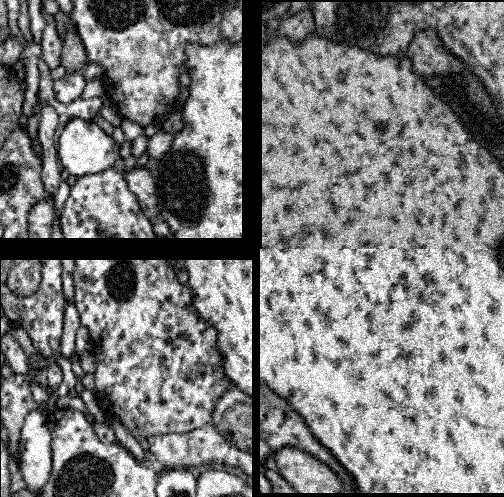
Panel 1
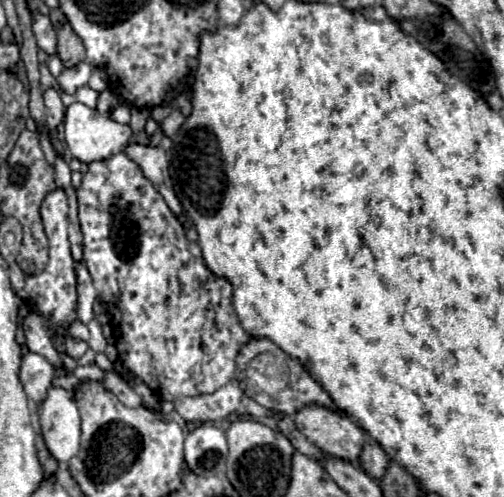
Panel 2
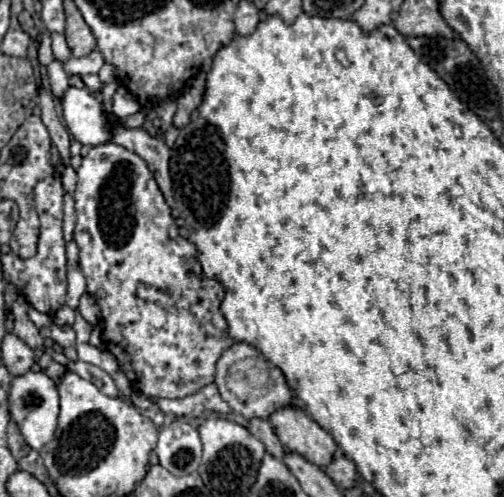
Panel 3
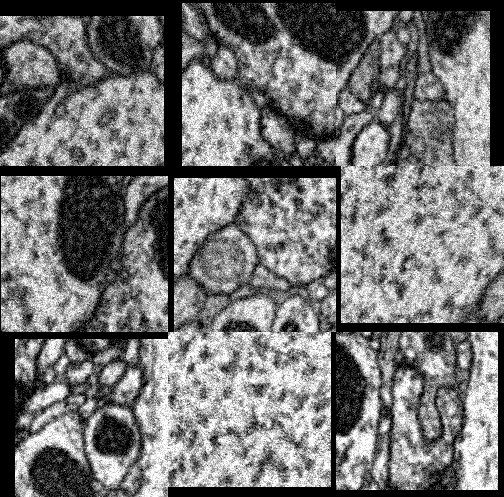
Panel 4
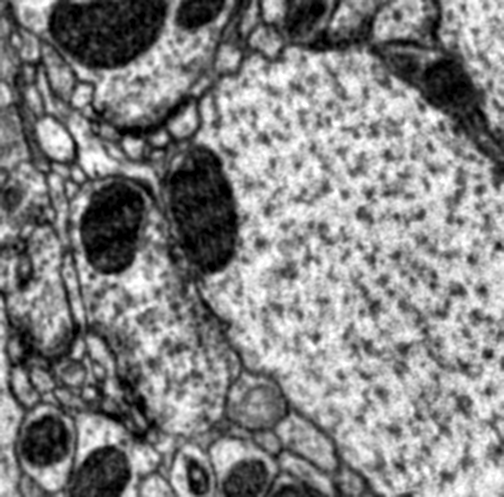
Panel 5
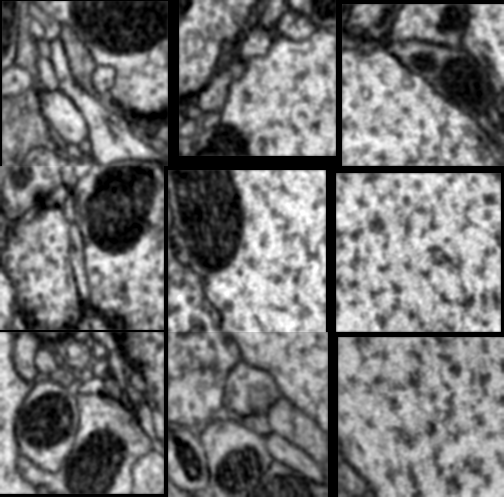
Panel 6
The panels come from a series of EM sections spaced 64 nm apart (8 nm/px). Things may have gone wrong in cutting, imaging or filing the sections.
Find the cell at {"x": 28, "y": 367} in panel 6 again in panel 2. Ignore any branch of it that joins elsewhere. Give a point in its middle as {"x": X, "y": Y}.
{"x": 36, "y": 375}

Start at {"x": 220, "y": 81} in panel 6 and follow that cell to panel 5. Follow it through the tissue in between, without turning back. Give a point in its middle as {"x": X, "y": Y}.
{"x": 184, "y": 122}

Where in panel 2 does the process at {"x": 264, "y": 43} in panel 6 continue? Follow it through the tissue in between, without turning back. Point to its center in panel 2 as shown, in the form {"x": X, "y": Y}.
{"x": 231, "y": 8}

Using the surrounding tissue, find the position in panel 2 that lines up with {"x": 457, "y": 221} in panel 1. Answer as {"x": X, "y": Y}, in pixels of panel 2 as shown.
{"x": 451, "y": 163}

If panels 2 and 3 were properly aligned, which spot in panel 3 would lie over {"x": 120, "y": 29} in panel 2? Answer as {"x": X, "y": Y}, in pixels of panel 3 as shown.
{"x": 133, "y": 22}

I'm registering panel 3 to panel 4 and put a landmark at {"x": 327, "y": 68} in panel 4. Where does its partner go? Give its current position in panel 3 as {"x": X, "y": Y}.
{"x": 143, "y": 33}

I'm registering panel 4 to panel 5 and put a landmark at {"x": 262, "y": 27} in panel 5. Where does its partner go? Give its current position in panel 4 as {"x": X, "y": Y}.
{"x": 186, "y": 43}

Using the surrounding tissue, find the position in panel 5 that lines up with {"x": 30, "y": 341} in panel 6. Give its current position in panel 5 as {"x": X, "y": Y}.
{"x": 27, "y": 361}

